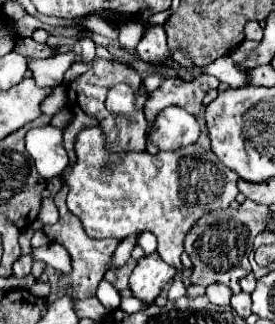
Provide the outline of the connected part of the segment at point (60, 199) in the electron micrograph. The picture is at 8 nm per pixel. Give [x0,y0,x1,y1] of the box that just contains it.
[44,185,118,299]

